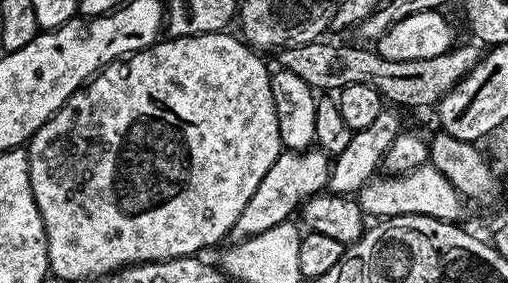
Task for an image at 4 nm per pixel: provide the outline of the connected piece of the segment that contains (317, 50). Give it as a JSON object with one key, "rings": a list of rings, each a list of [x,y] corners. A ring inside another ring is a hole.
{"rings":[[[324,41],[307,42],[279,51],[279,65],[285,70],[295,72],[297,76],[302,76],[302,80],[306,80],[306,84],[310,84],[317,92],[339,92],[345,86],[366,84],[373,86],[393,107],[409,106],[412,110],[418,109],[419,106],[435,107],[455,86],[459,86],[482,57],[479,45],[456,44],[447,54],[430,59],[388,60],[375,49],[365,48],[363,45],[335,46],[332,42]]]}

